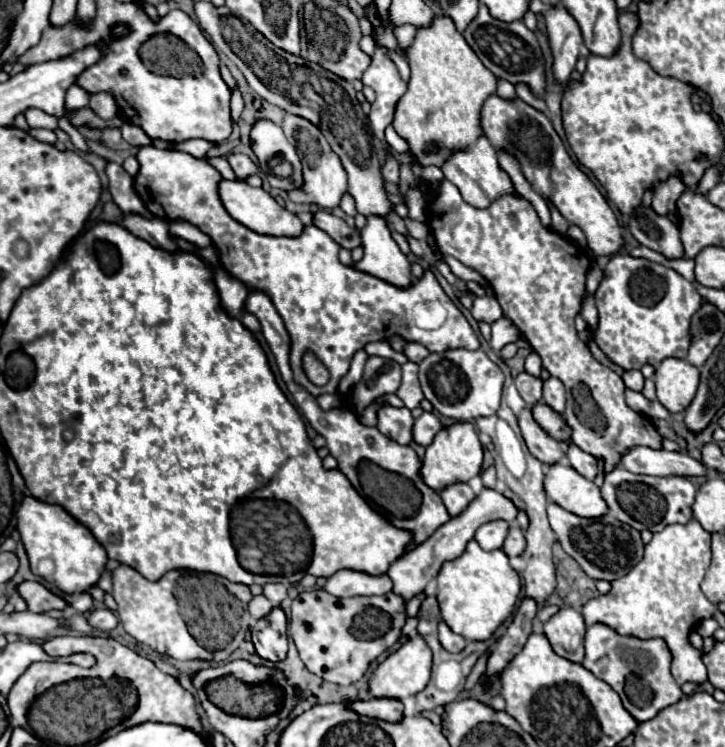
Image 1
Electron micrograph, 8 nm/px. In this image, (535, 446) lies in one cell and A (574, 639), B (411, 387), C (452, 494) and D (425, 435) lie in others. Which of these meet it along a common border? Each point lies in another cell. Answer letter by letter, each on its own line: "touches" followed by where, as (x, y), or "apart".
A: apart
B: apart
C: apart
D: apart

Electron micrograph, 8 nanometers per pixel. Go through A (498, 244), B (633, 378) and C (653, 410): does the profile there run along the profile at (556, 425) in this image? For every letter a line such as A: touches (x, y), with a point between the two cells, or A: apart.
A: touches (567, 427)
B: apart
C: apart

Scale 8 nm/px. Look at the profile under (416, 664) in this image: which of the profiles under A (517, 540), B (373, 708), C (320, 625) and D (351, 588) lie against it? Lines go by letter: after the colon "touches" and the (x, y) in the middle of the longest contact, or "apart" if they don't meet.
A: apart
B: touches (388, 698)
C: touches (388, 653)
D: apart

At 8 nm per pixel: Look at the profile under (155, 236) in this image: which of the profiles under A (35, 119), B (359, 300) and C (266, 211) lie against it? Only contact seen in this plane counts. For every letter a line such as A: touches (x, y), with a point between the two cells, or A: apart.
A: apart
B: touches (162, 218)
C: apart

